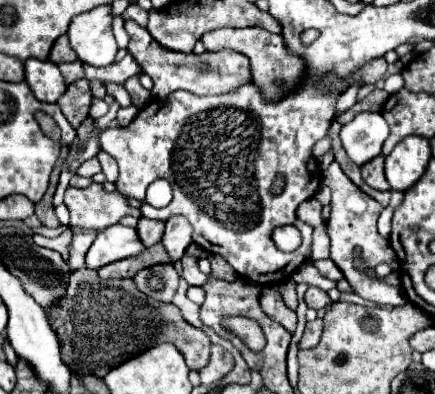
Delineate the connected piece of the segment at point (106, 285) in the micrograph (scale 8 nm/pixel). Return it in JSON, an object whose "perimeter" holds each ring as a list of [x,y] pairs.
{"perimeter":[[[74,270],[70,274],[66,296],[52,306],[50,320],[54,332],[62,338],[62,360],[72,372],[86,372],[102,378],[112,368],[162,342],[174,344],[196,372],[210,360],[212,344],[206,332],[188,324],[178,306],[156,302],[142,294],[132,278],[100,280],[96,270]]]}

